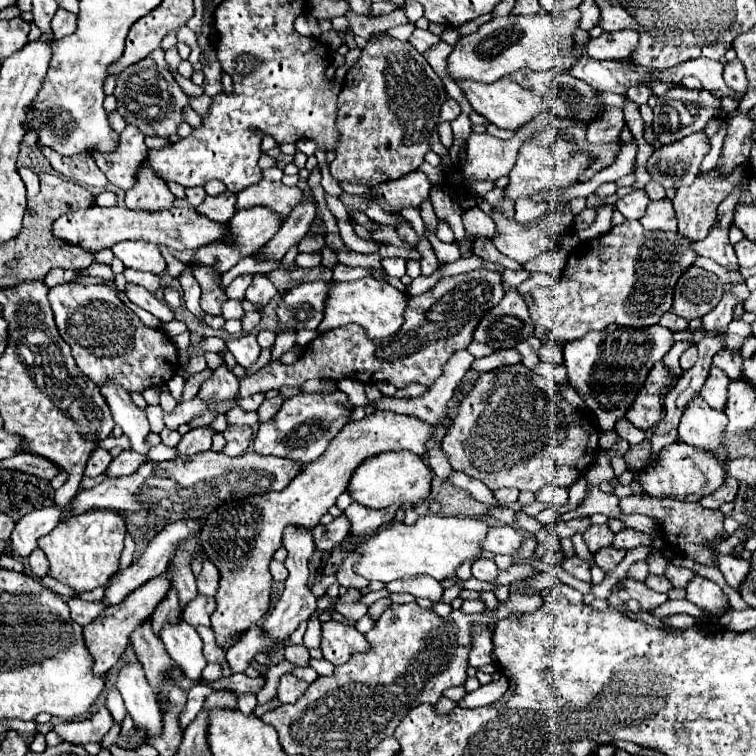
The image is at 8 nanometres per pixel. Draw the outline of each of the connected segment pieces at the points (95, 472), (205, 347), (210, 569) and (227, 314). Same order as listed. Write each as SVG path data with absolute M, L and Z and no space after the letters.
M95 448L87 460L87 466L85 466L85 476L101 476L103 470L109 466L111 462L111 454L105 450L105 448Z
M213 336L213 338L203 338L201 342L191 344L191 346L201 348L203 352L221 352L225 348L225 342L221 338L217 338L217 336Z
M205 560L203 570L197 576L197 592L203 596L213 596L217 588L219 588L219 570L215 570L215 566L209 560Z
M227 300L223 304L223 318L235 318L239 320L243 316L243 308L241 308L241 300Z

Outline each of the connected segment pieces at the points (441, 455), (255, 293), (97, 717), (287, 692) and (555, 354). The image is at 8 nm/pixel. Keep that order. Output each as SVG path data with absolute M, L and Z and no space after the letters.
M431 436L427 440L427 462L429 462L429 468L433 470L433 474L437 478L441 478L441 480L449 480L451 478L453 468L449 464L449 460L447 460L441 444L435 440L435 436Z
M257 274L257 276L253 276L253 284L247 288L245 298L255 304L267 306L275 294L277 294L277 288L273 286L273 282L267 276Z
M105 706L93 712L89 718L81 722L61 722L55 726L55 732L71 742L71 744L87 744L87 742L101 742L103 736L109 732L113 718Z
M291 672L283 674L279 678L279 686L277 686L277 698L281 702L295 702L303 692L307 690L307 682L295 678Z
M553 340L543 344L539 350L539 360L549 362L549 364L563 364L563 354L561 354L559 344L555 344Z

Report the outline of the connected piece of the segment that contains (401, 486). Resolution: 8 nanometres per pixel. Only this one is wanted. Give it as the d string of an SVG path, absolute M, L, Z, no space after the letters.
M395 450L395 452L381 452L365 462L361 462L355 472L351 474L347 492L353 498L353 502L359 502L367 508L387 508L391 504L397 506L417 506L425 502L431 488L431 470L417 454L411 454L407 450Z

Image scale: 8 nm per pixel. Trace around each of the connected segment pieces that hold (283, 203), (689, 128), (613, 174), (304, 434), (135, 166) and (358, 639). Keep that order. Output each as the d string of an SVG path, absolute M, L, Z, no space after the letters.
M259 180L257 184L237 194L237 210L243 210L247 206L267 206L277 214L287 216L289 210L293 210L289 206L297 206L301 198L303 196L297 186L289 188L283 182Z
M671 88L667 90L667 94L657 98L657 104L653 108L653 132L657 134L657 140L663 146L677 142L689 134L693 134L695 130L701 130L707 126L707 122L711 118L719 116L719 98L715 98L713 94L709 94L707 90L687 90L687 88Z
M633 139L630 143L623 144L617 160L609 167L596 173L590 180L569 189L559 189L558 196L570 201L574 197L588 196L597 190L599 186L608 182L615 182L619 178L635 172L635 158L637 155L637 143Z
M335 392L327 396L317 396L317 394L295 394L289 400L283 402L281 410L277 416L271 420L263 422L255 434L253 440L253 450L261 456L281 456L289 460L299 460L299 462L313 462L317 460L329 442L341 432L341 428L349 422L351 410L347 410L343 404L347 402L345 392Z
M129 124L127 130L121 134L121 142L115 152L93 154L93 158L113 186L129 190L131 186L135 186L137 172L147 160L147 146L143 142L143 134L139 134L137 126Z
M329 620L321 626L321 630L321 652L323 658L333 666L347 662L347 658L351 658L353 652L367 650L367 640L361 632L355 630L355 626L345 626Z

